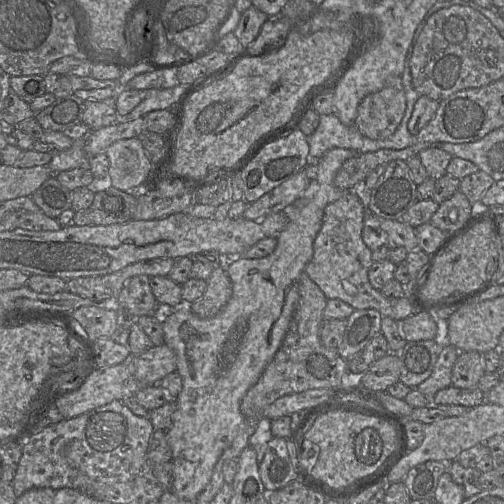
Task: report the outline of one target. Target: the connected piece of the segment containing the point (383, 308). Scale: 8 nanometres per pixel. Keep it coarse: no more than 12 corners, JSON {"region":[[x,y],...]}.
{"region":[[347,191],[324,209],[304,273],[329,299],[396,321],[408,297],[372,287],[364,207]]}

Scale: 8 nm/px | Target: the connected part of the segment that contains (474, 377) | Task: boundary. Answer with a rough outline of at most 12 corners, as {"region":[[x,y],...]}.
{"region":[[459,352],[451,383],[476,388],[485,373],[483,353]]}

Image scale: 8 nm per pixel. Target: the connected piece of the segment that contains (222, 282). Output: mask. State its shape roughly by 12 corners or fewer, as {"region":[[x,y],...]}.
{"region":[[221,266],[212,270],[203,296],[188,305],[200,318],[215,316],[232,295]]}

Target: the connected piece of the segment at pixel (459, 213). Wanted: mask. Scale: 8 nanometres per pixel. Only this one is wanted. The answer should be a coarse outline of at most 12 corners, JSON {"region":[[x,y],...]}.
{"region":[[460,191],[439,204],[430,223],[450,238],[472,221]]}

